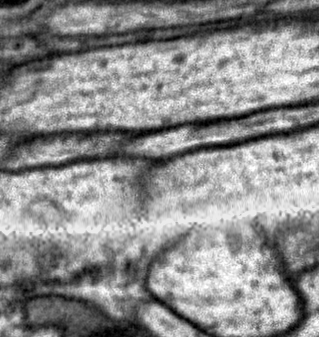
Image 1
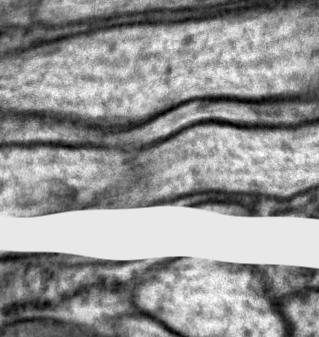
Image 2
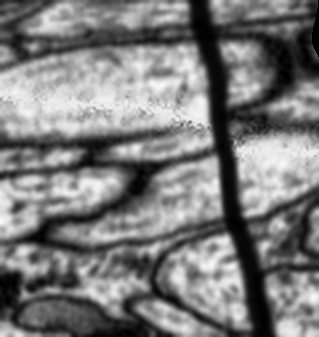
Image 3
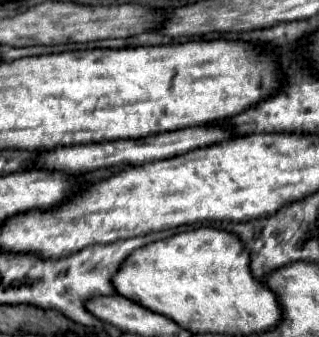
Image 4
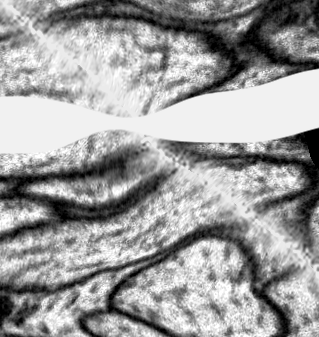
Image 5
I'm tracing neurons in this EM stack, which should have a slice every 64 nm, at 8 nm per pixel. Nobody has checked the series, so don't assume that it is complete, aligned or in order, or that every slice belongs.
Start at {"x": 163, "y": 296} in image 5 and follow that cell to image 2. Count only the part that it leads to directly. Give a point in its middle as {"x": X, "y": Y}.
{"x": 213, "y": 297}

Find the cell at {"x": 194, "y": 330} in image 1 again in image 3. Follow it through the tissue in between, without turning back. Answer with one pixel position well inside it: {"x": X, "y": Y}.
{"x": 173, "y": 322}

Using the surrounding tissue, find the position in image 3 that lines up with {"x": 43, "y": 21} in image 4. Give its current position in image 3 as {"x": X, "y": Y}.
{"x": 49, "y": 18}

